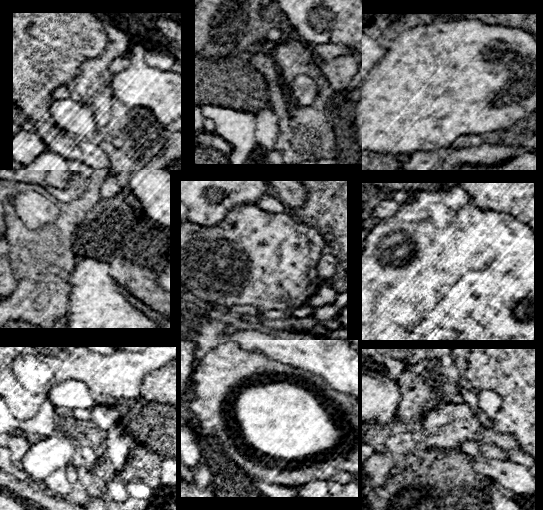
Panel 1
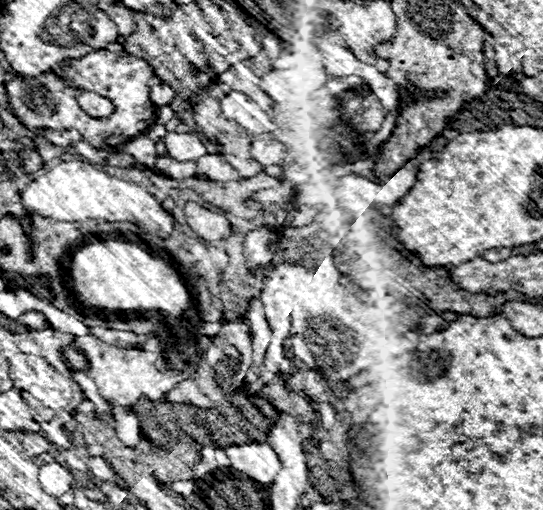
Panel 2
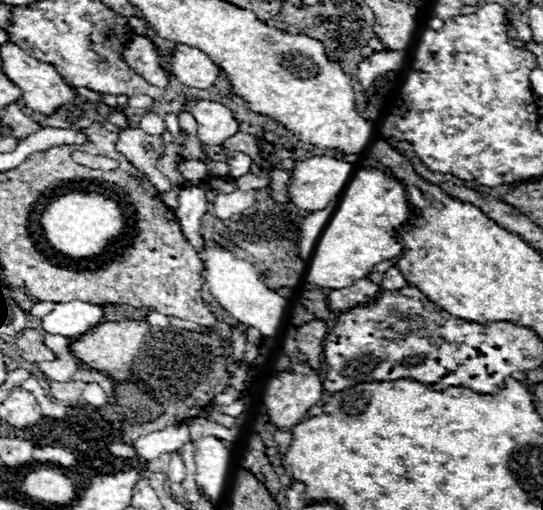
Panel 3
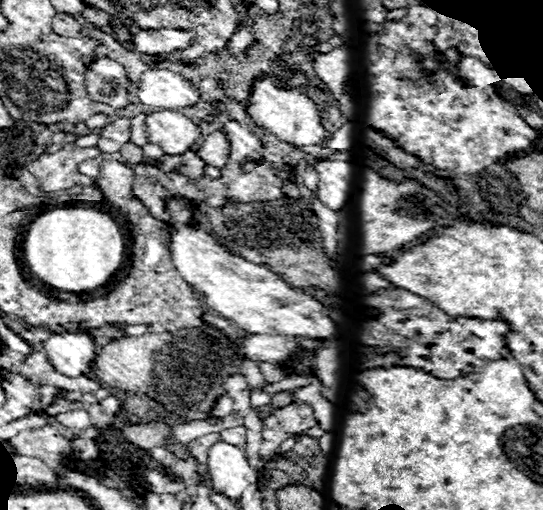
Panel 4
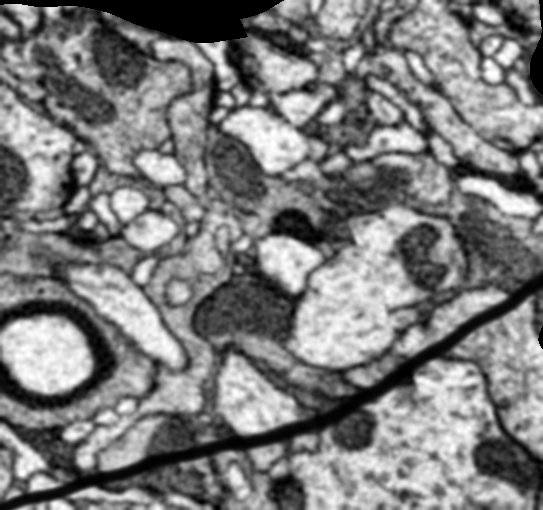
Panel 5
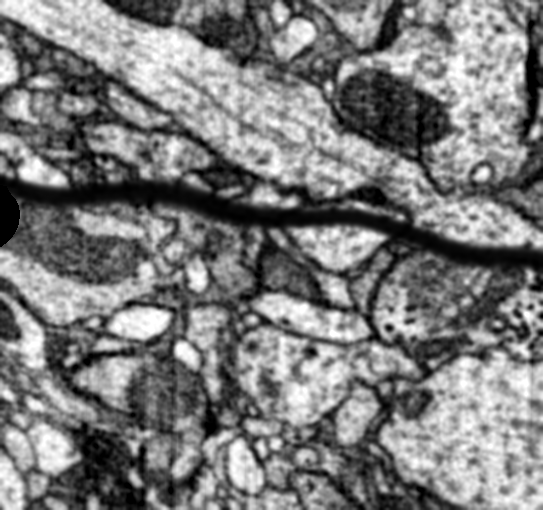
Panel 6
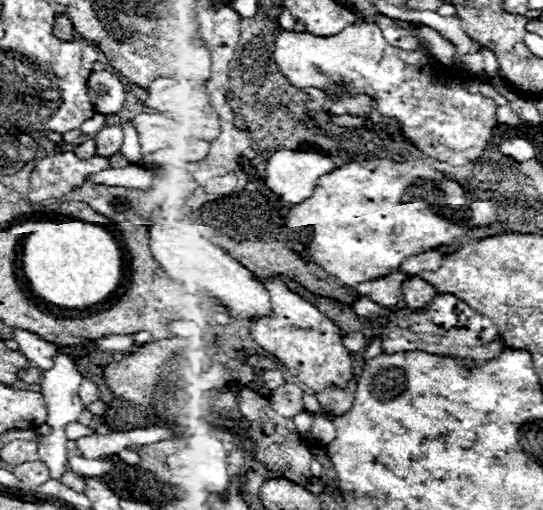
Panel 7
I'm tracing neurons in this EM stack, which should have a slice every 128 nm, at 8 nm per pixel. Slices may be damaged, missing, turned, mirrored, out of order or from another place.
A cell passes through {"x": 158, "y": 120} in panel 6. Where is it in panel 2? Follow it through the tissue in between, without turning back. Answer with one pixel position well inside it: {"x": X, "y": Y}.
{"x": 253, "y": 120}

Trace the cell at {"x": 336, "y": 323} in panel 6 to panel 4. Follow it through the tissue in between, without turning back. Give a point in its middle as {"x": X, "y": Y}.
{"x": 243, "y": 292}

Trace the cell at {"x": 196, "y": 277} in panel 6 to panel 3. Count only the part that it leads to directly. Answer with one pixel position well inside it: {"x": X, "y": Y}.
{"x": 192, "y": 204}

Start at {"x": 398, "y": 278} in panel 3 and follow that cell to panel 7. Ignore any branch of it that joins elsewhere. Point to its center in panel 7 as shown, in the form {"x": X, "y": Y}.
{"x": 417, "y": 293}

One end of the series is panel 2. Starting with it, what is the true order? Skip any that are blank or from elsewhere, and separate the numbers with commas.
2, 1, 5, 7, 4, 3, 6

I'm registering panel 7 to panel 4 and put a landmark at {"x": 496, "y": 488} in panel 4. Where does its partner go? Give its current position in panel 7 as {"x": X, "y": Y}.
{"x": 519, "y": 480}

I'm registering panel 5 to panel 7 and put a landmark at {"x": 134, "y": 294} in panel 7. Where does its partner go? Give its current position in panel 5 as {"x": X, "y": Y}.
{"x": 102, "y": 379}

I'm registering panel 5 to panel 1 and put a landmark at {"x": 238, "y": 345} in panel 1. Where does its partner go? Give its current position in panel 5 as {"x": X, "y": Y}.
{"x": 3, "y": 279}

